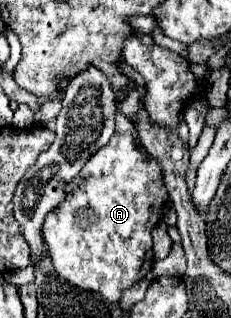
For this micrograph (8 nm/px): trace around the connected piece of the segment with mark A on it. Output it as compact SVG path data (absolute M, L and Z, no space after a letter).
M113 134L109 144L95 152L85 164L85 170L67 184L67 198L57 212L47 214L45 218L43 234L57 274L77 288L93 290L109 302L119 302L123 290L131 288L153 268L151 230L163 218L167 204L169 194L163 186L163 174L157 160L147 162L143 152L135 148L131 134Z

